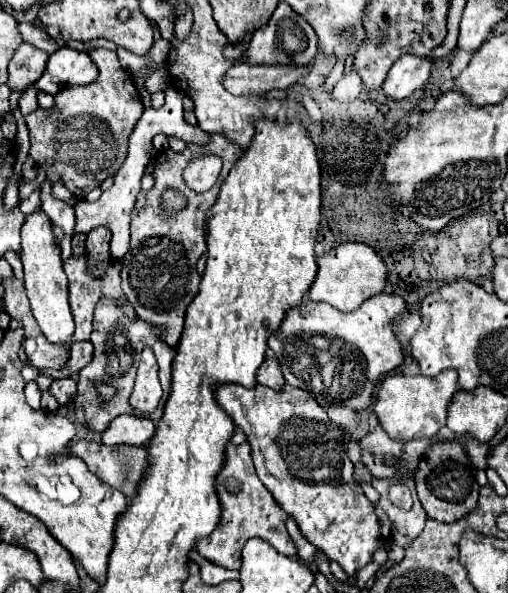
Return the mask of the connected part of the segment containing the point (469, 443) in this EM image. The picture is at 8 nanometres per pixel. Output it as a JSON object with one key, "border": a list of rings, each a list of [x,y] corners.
{"border":[[[462,437],[460,443],[466,447],[466,451],[468,451],[472,463],[474,463],[478,469],[486,467],[486,455],[488,455],[488,451],[490,451],[490,445],[478,443],[478,441],[472,439],[472,437]]]}

